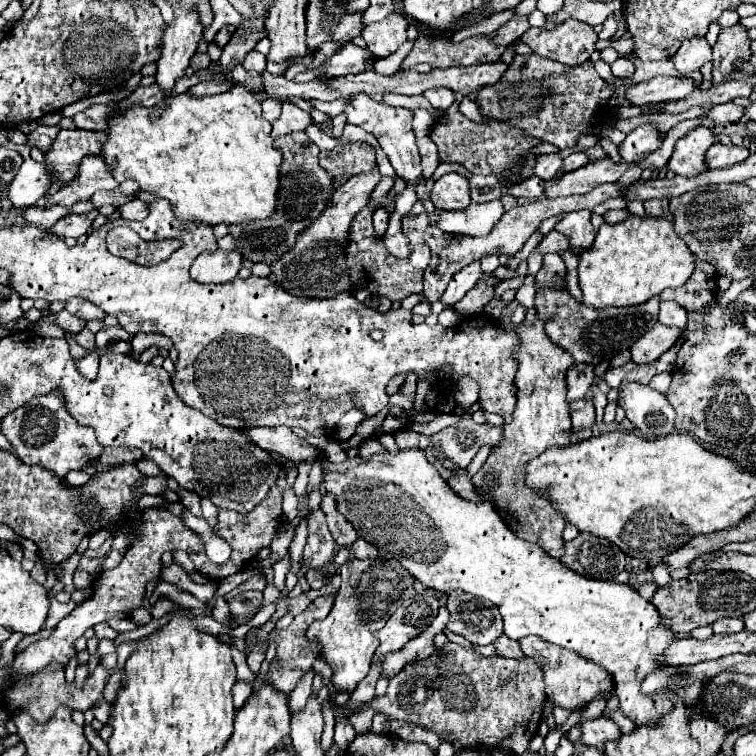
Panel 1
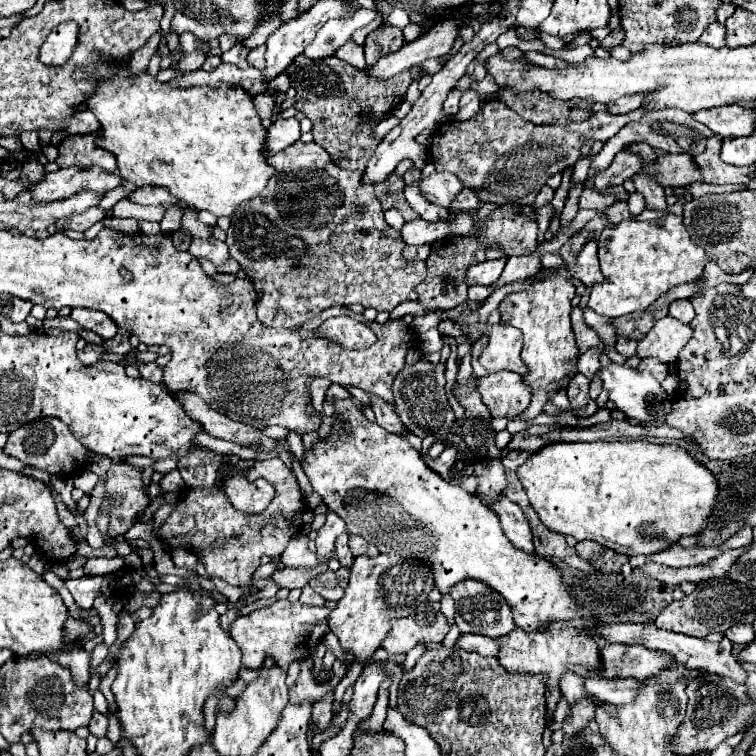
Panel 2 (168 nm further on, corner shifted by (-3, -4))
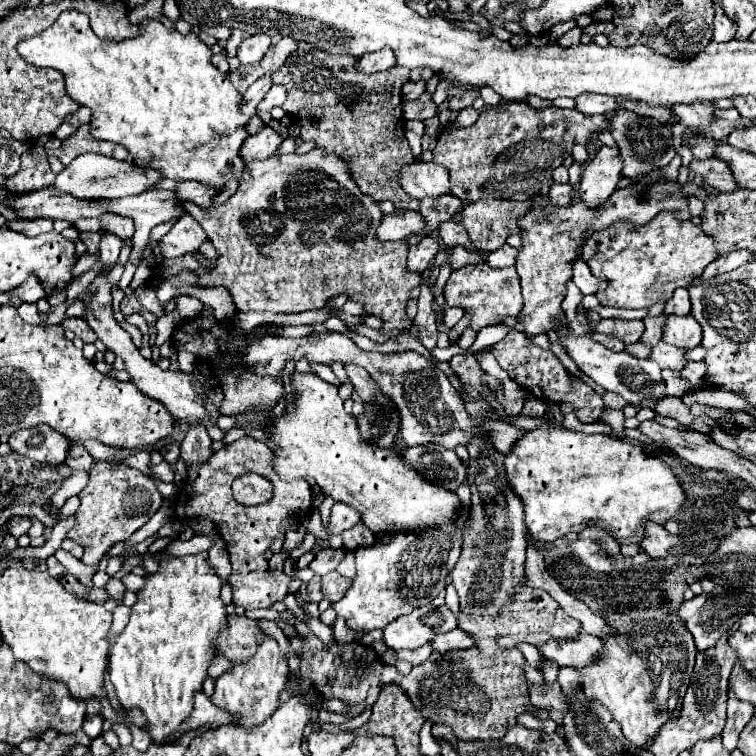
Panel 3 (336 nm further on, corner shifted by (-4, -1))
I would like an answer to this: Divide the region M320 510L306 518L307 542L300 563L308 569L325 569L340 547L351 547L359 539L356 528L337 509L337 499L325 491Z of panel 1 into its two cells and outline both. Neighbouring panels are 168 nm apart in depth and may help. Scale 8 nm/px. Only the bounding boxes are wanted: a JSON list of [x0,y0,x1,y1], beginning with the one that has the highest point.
[[320,491,359,547],[300,510,339,569]]

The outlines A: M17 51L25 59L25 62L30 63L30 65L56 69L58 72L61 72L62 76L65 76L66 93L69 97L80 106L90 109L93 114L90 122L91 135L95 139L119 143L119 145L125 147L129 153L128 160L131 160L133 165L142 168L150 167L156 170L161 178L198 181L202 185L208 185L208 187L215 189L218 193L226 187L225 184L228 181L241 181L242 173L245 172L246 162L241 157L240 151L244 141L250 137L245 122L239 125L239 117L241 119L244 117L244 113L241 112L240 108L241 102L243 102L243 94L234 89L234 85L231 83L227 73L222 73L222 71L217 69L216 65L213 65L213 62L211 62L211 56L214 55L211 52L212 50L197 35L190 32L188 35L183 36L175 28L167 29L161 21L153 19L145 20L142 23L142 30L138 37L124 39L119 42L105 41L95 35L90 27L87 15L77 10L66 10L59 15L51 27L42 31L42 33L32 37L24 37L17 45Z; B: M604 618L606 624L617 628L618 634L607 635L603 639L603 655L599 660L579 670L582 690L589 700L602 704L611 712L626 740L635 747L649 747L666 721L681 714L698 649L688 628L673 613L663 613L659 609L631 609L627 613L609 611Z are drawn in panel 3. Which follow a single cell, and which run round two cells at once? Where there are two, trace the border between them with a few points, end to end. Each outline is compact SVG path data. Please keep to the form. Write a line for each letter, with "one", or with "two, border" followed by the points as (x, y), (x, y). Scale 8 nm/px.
A: one
B: one

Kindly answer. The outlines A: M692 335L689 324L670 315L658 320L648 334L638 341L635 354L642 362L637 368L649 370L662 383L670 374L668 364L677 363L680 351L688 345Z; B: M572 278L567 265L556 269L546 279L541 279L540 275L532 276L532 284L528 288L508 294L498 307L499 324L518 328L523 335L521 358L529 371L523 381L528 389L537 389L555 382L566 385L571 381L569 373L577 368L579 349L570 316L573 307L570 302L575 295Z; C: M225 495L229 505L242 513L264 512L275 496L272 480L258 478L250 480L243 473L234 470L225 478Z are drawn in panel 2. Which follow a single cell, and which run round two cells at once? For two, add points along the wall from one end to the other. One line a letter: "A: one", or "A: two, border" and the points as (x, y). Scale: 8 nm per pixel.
A: two, border (642, 359), (644, 357), (657, 357), (667, 365)
B: one
C: one

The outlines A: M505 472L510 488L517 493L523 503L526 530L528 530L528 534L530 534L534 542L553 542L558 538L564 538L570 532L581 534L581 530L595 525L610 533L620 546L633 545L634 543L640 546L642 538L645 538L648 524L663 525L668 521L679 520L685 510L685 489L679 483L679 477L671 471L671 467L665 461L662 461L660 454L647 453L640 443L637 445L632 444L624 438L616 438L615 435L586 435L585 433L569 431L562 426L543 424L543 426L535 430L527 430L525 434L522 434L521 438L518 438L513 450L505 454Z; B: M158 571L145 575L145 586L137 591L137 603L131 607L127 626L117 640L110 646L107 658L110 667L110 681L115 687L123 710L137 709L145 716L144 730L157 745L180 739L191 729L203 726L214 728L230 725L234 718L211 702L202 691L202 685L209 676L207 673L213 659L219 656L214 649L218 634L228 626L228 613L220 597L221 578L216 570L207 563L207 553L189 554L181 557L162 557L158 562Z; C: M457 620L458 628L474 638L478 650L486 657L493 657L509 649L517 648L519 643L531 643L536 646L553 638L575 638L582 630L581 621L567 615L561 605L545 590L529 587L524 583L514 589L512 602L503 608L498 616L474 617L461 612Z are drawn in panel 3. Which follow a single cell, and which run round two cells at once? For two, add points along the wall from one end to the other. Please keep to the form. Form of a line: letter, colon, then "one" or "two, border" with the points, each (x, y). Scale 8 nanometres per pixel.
A: one
B: two, border (201, 691), (199, 690), (193, 697), (193, 707), (188, 718), (168, 741)
C: one

